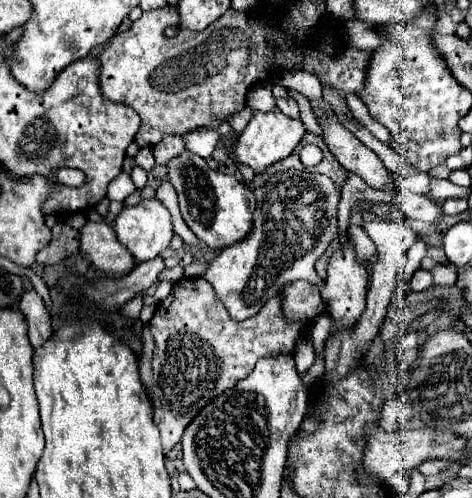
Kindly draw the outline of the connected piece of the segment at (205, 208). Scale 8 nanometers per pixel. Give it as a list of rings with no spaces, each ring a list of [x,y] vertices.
[[[183,152],[167,164],[169,182],[175,186],[179,196],[179,206],[183,220],[195,232],[195,236],[213,250],[223,250],[247,238],[253,230],[255,194],[251,188],[243,186],[235,176],[211,170],[203,158],[193,152]]]

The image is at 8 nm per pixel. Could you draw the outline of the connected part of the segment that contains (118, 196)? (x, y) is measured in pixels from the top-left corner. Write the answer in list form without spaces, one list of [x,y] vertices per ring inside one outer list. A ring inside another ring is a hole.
[[[121,172],[111,184],[109,184],[109,190],[107,190],[107,198],[109,200],[117,200],[117,202],[125,202],[127,196],[131,196],[135,192],[135,186],[131,182],[131,176]]]

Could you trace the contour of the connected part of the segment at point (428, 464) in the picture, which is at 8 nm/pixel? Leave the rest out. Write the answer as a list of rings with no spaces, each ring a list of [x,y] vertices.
[[[425,460],[417,470],[423,474],[423,476],[435,476],[435,474],[439,474],[441,470],[445,470],[447,466],[451,466],[453,462],[449,462],[449,460]]]

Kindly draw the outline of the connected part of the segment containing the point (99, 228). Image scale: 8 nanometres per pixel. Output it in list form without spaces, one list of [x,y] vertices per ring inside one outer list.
[[[87,222],[79,230],[79,242],[81,256],[105,274],[119,276],[135,266],[133,256],[119,244],[113,228],[105,222]]]

